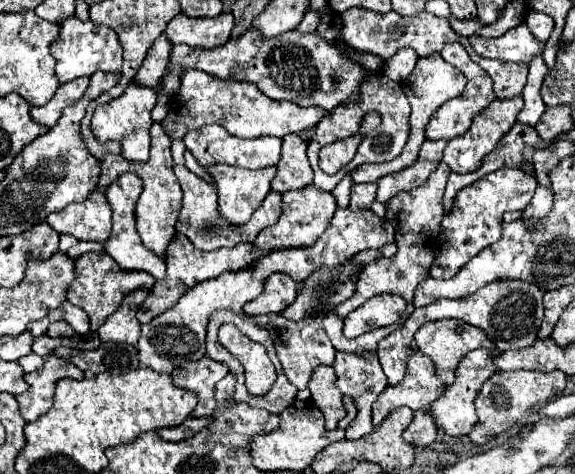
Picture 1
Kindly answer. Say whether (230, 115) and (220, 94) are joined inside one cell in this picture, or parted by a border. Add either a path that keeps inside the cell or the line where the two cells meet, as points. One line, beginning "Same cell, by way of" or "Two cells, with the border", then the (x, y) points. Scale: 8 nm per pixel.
Same cell, by way of (227, 105)

